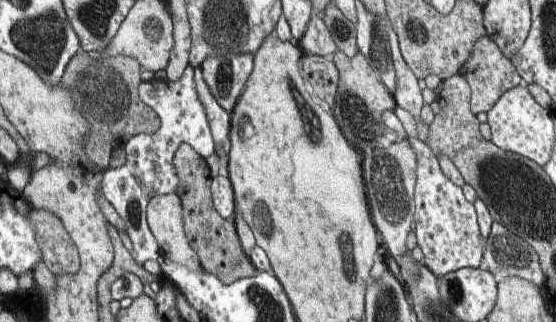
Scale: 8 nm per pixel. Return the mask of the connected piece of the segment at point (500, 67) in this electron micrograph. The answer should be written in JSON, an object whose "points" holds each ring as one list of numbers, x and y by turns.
{"points":[[487,35,479,37,475,41,469,59,459,69,459,75,471,84,471,103,473,104,471,111,473,113,481,113,481,111,483,113,489,112,506,91,524,83,512,61,503,55,494,38,490,38]]}

